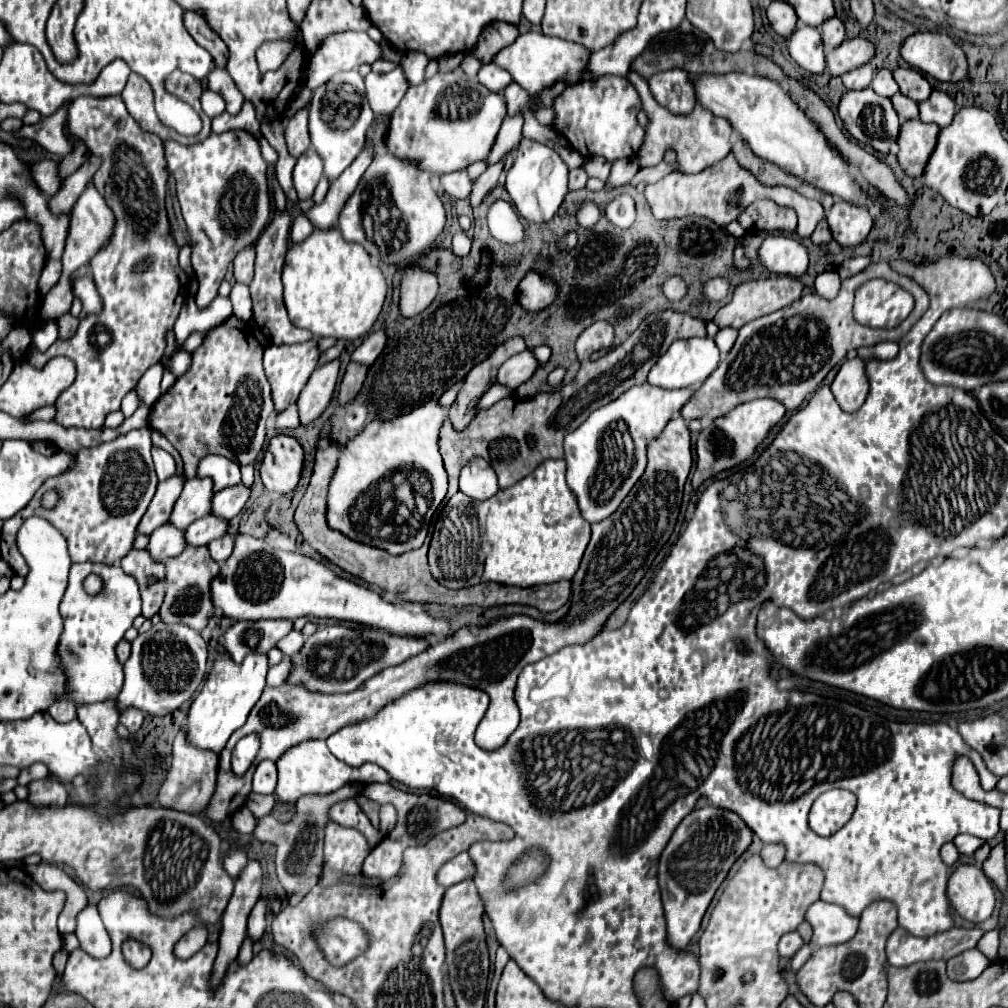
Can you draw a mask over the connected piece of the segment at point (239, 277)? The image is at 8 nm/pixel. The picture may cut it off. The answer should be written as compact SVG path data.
M252 246L238 252L238 256L234 258L234 278L236 278L236 282L250 284L250 280L254 278L254 258L256 258L256 252L254 252Z

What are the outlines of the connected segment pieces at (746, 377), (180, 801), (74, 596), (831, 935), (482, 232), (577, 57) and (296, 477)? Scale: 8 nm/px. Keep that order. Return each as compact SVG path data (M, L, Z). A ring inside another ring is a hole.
M874 262L870 264L870 268L866 268L866 272L842 280L840 294L834 300L820 298L818 294L804 294L800 300L788 304L786 308L744 324L726 360L722 360L720 366L710 374L710 378L692 394L688 404L680 410L680 416L686 422L694 418L714 420L718 416L724 416L738 404L756 398L776 398L788 410L798 410L804 404L804 400L820 386L824 376L846 356L850 348L876 346L876 342L880 344L888 340L898 342L916 324L916 320L922 318L926 310L928 294L914 280L894 272L888 266L888 262ZM874 278L896 280L896 284L908 290L916 300L916 306L910 312L910 316L892 330L878 328L878 338L876 330L858 324L852 312L856 288Z
M182 728L174 740L172 764L166 774L166 780L160 788L158 802L168 808L178 808L182 812L200 812L210 802L216 788L216 770L218 770L218 754L210 750L196 748L188 742L188 732Z
M72 564L70 582L60 604L60 614L64 618L64 632L58 642L58 666L66 676L66 692L54 700L50 706L50 716L58 722L70 722L78 716L78 708L84 704L116 700L124 672L122 664L116 658L116 644L124 638L126 630L132 628L136 616L142 614L142 600L138 584L132 576L122 572L122 568L106 564ZM88 574L98 574L104 580L104 590L96 596L88 596L82 588L82 582Z
M816 900L810 904L806 912L806 922L812 926L812 946L834 946L848 942L856 930L858 930L858 920L852 916L846 916L846 912L834 904L828 904L824 900Z
M496 186L486 196L486 200L478 208L474 208L472 248L476 248L476 252L472 252L466 258L456 258L454 254L444 252L444 248L434 248L430 254L418 258L416 266L430 270L438 276L440 290L432 300L432 304L424 312L406 318L398 310L398 288L394 288L390 314L386 318L388 344L382 356L370 366L362 392L356 398L358 402L364 402L368 406L368 420L374 418L390 420L394 416L412 412L414 408L434 398L440 398L452 384L462 380L476 364L486 360L496 346L518 334L526 340L528 346L548 344L554 350L554 368L564 366L568 370L566 382L572 382L578 372L574 342L596 320L606 320L618 330L618 344L622 344L638 328L640 320L652 310L666 310L670 306L680 312L702 318L704 322L714 320L720 306L724 306L730 300L734 288L754 278L752 274L756 272L758 266L756 250L761 245L764 232L748 234L745 246L745 237L737 240L724 228L716 226L712 220L702 216L684 216L684 218L660 222L650 212L650 206L646 204L644 196L638 192L632 194L636 198L638 218L628 230L610 224L606 218L600 218L598 224L592 228L582 228L576 222L574 216L576 210L586 200L592 200L600 208L604 208L604 202L608 202L610 196L602 192L578 190L578 192L568 192L554 220L544 224L528 224L526 240L518 246L508 246L496 242L486 226L488 206L490 202L494 202L494 198L498 198L498 186ZM560 228L564 232L574 230L580 236L578 244L568 254L560 254L554 248L554 242L560 238ZM740 244L745 247L746 258L750 260L750 266L746 270L734 266L734 246ZM480 248L492 254L492 264L486 286L472 286L472 278L476 276L476 268L482 256ZM544 248L548 262L552 262L552 278L558 282L560 294L552 304L552 308L540 314L530 314L526 310L520 310L520 304L516 300L516 288L522 276L534 266L534 262L542 258ZM666 260L668 260L668 278L680 276L688 286L688 294L680 302L666 300L662 292L662 284L666 282ZM706 278L708 280L726 278L730 282L730 292L722 302L708 306L698 304L698 296L702 294L702 286ZM620 308L624 308L626 312L624 316L618 316Z
M526 32L526 34L520 34L514 44L502 48L492 58L492 62L508 70L514 82L518 82L530 96L534 96L546 88L552 88L558 82L564 82L566 86L574 86L580 80L590 78L590 70L588 70L590 54L592 52L584 48L582 44L566 42L560 38L550 38L540 32Z
M278 434L270 440L264 462L260 466L260 476L268 492L284 496L294 492L300 482L304 468L304 450L302 446L286 434Z

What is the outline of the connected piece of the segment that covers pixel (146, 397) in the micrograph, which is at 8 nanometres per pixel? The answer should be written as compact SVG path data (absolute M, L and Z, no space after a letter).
M156 364L146 370L146 374L140 378L140 382L136 386L136 394L138 394L140 402L146 404L148 408L162 396L160 380L162 380L162 364Z

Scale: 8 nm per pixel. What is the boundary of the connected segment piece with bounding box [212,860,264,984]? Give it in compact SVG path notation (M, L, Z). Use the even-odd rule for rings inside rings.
M248 860L244 870L234 880L234 894L226 912L222 914L222 932L220 932L220 952L214 964L212 984L224 976L230 962L238 956L240 944L246 938L246 920L250 910L254 908L256 900L260 898L262 888L262 866L258 860Z

